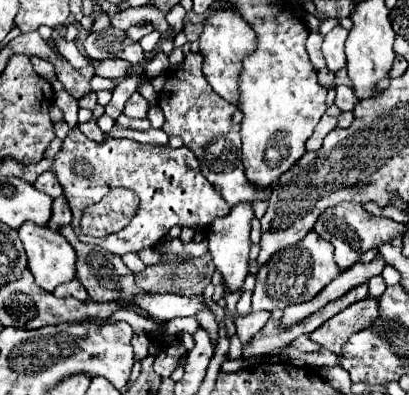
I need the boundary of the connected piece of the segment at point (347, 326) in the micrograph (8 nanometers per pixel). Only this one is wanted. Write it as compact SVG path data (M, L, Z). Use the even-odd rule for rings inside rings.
M364 298L360 302L350 304L348 308L344 308L342 312L338 312L334 318L330 318L328 322L324 322L320 328L316 328L310 334L310 340L318 342L320 346L328 348L330 352L340 352L346 344L346 340L360 332L362 328L368 328L370 324L374 324L376 316L380 316L380 308L378 308L378 298Z

